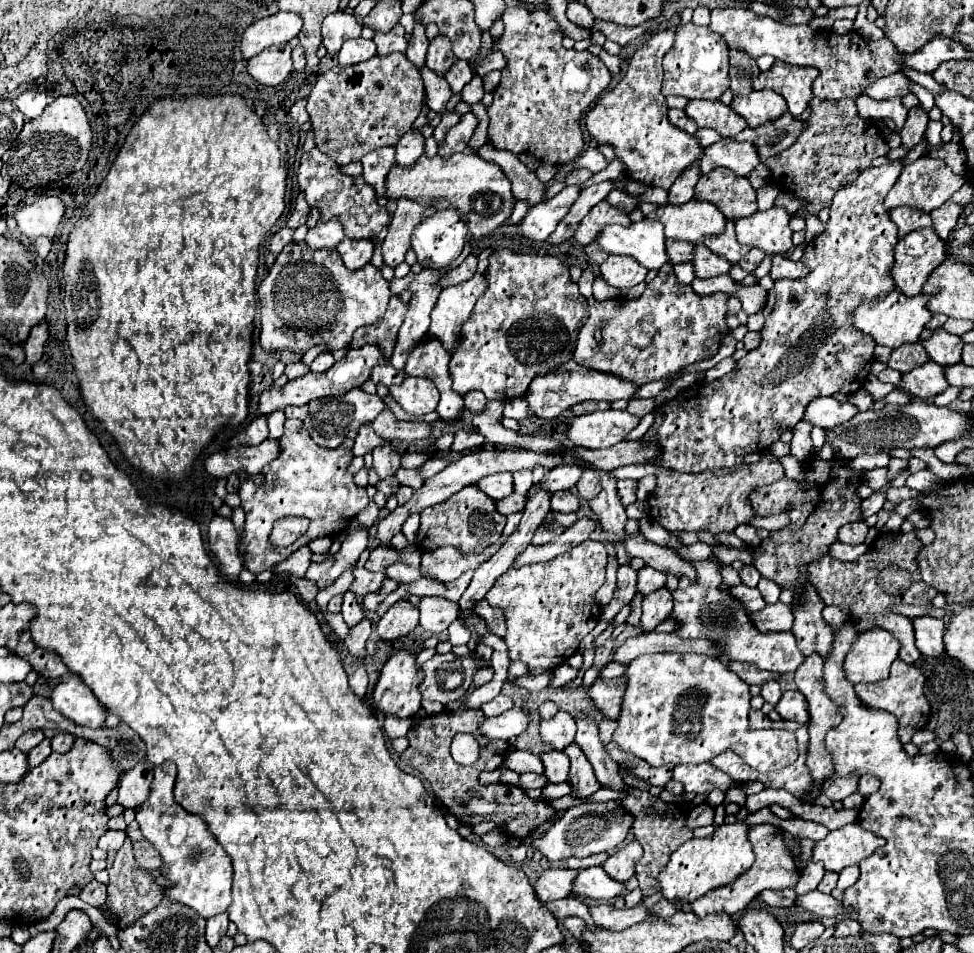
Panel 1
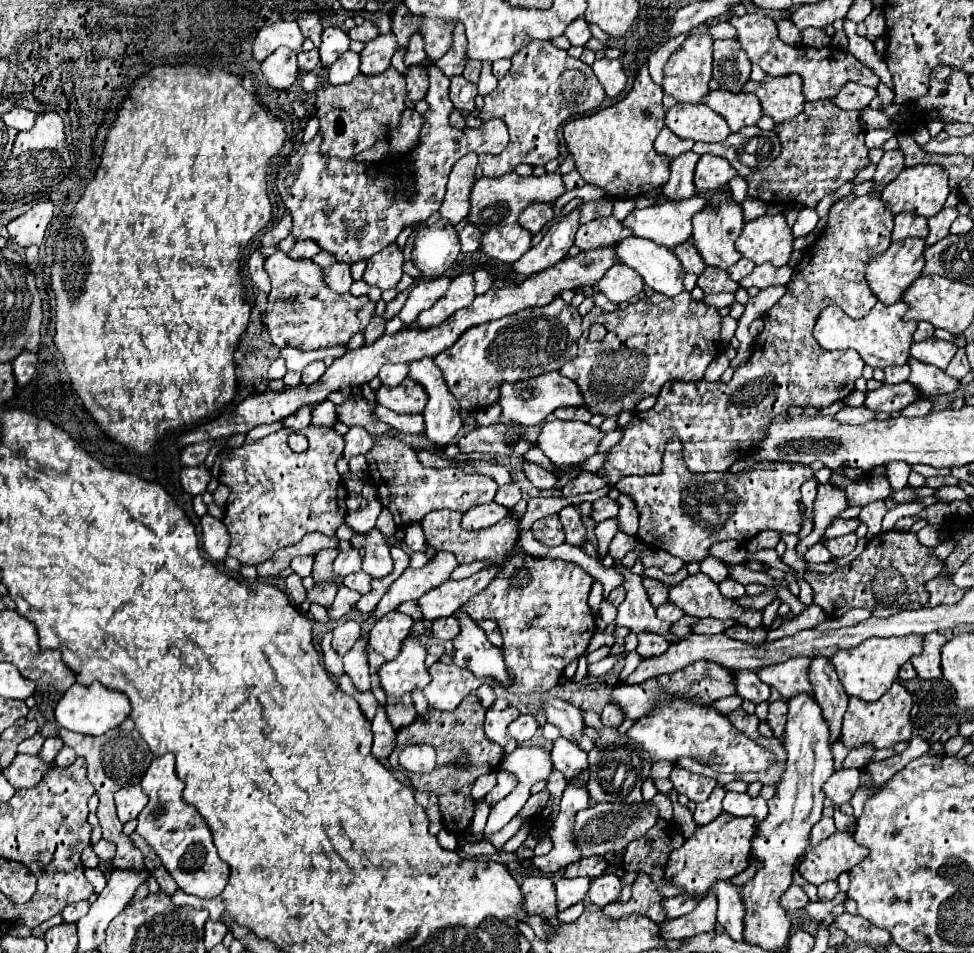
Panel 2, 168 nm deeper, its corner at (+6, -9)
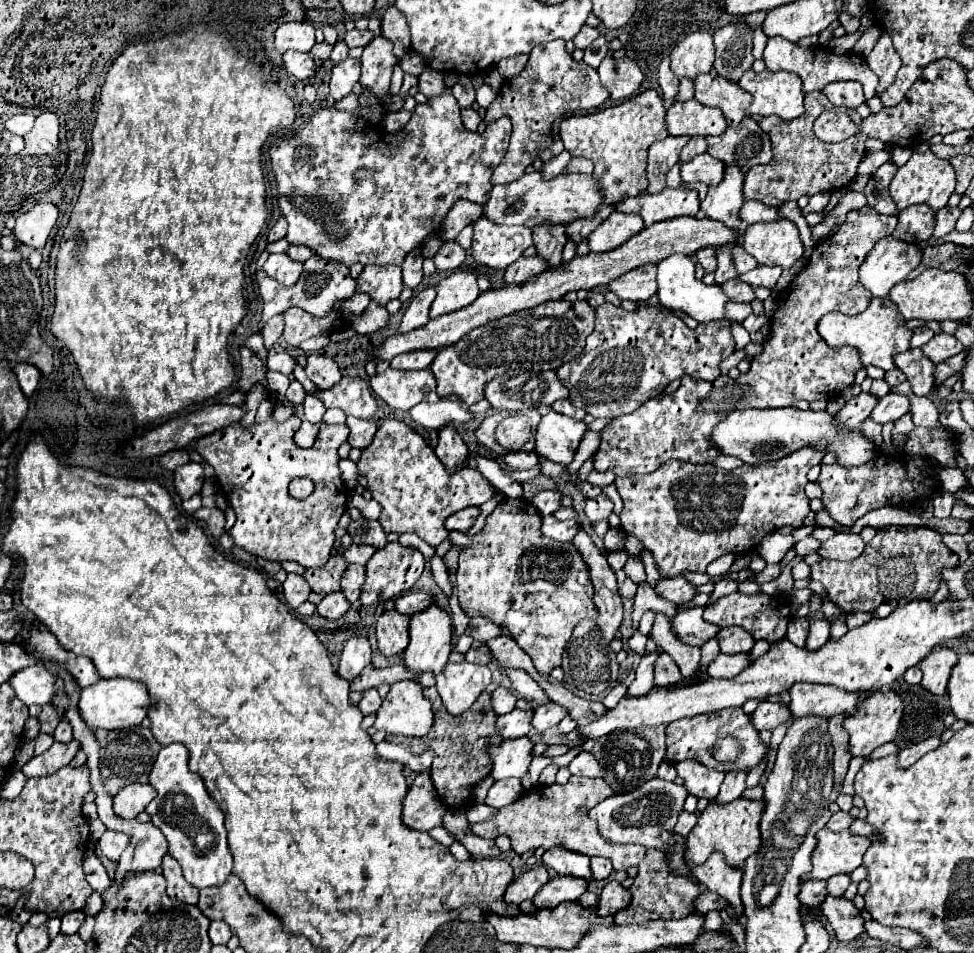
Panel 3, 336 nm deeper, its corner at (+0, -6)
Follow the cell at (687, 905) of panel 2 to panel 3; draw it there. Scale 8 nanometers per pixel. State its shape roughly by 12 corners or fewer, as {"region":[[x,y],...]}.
{"region":[[703,891],[695,901],[699,913],[729,909],[729,903],[713,891]]}

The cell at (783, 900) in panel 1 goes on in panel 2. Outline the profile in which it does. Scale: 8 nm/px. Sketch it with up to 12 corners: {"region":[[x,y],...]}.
{"region":[[799,886],[779,898],[779,906],[787,912],[807,904],[807,894]]}

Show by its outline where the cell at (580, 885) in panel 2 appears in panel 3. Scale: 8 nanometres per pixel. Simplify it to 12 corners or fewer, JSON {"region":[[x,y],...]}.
{"region":[[553,875],[533,897],[537,909],[555,909],[587,891],[585,879]]}

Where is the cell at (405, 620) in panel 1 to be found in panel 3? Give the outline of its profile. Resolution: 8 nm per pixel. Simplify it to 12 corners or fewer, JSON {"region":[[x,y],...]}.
{"region":[[385,611],[377,619],[377,643],[385,657],[409,645],[409,615]]}

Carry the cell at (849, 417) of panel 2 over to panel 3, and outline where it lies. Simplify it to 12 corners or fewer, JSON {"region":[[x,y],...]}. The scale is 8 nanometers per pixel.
{"region":[[887,393],[873,413],[875,423],[897,421],[911,411],[909,397]]}

